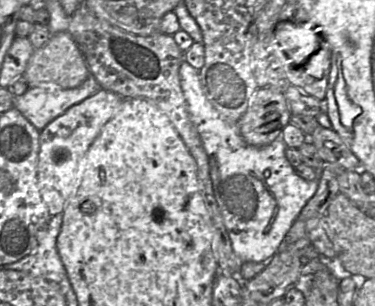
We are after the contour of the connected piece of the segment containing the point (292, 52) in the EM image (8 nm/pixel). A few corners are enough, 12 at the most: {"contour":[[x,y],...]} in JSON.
{"contour":[[280,22],[275,38],[282,52],[301,63],[317,46],[310,28]]}

